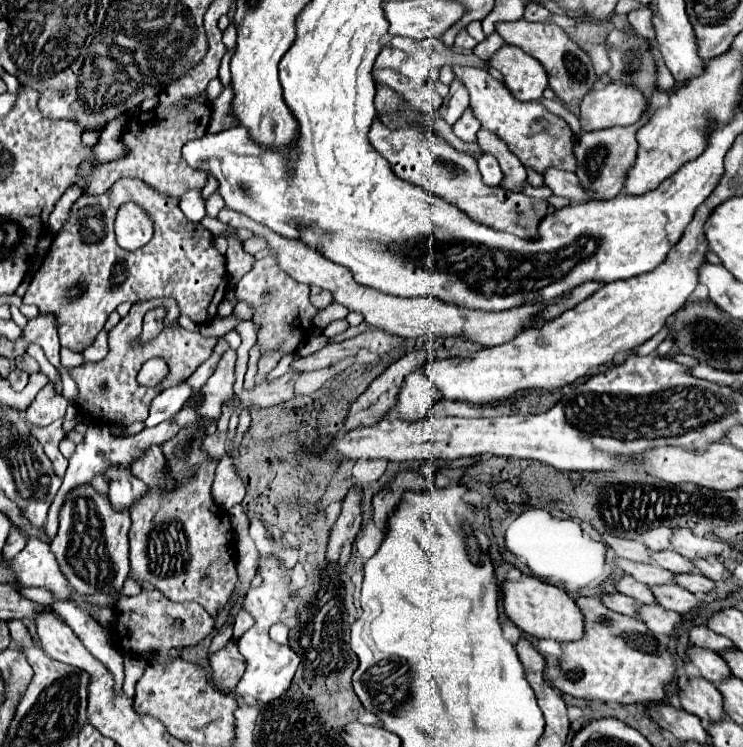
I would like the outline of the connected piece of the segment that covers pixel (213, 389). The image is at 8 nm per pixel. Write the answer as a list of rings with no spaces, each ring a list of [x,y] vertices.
[[[227,350],[223,358],[217,362],[217,368],[213,376],[205,382],[205,386],[199,390],[199,394],[205,396],[203,406],[199,406],[199,412],[205,418],[217,420],[221,414],[221,404],[231,400],[233,396],[233,368],[235,368],[235,350]]]

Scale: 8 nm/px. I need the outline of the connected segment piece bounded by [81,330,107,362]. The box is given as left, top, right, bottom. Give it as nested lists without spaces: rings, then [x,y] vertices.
[[[101,330],[101,334],[97,334],[97,338],[95,338],[95,344],[87,346],[81,354],[83,354],[85,360],[91,360],[91,362],[103,360],[105,354],[107,354],[107,332]]]

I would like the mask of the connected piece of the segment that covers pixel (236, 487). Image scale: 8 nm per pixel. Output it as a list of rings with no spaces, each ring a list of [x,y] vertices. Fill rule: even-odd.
[[[223,456],[223,460],[217,464],[215,480],[213,480],[213,486],[211,486],[211,496],[225,510],[239,504],[245,496],[245,486],[239,480],[239,476],[235,474],[235,468],[233,468],[229,456]]]

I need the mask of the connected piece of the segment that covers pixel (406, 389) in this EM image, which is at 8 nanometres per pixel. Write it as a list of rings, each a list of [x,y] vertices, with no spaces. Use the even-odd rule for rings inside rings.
[[[417,368],[413,374],[405,378],[395,408],[399,410],[399,418],[419,420],[433,408],[437,400],[439,400],[437,386],[423,374],[423,368]]]

